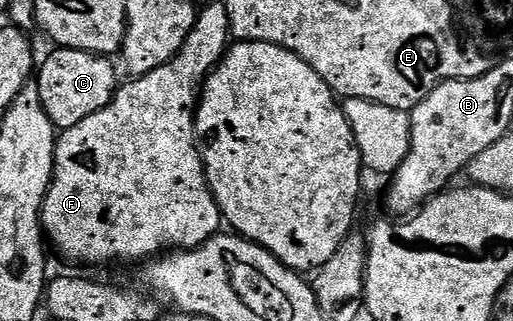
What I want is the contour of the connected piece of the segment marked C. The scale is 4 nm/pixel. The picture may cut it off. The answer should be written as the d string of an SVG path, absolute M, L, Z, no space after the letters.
M57 48L42 64L40 61L35 83L39 98L43 102L43 110L47 118L51 118L54 128L64 130L79 126L83 118L91 118L91 114L112 104L113 96L119 87L113 62L107 56L97 56L93 52L70 48Z

